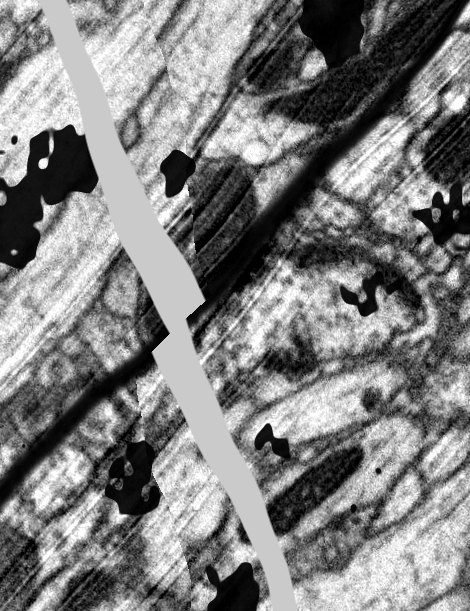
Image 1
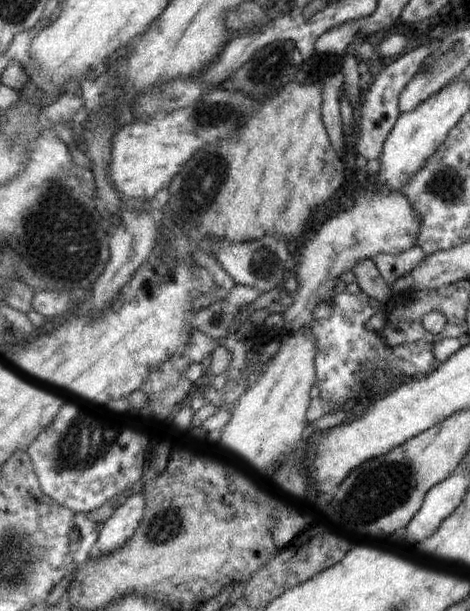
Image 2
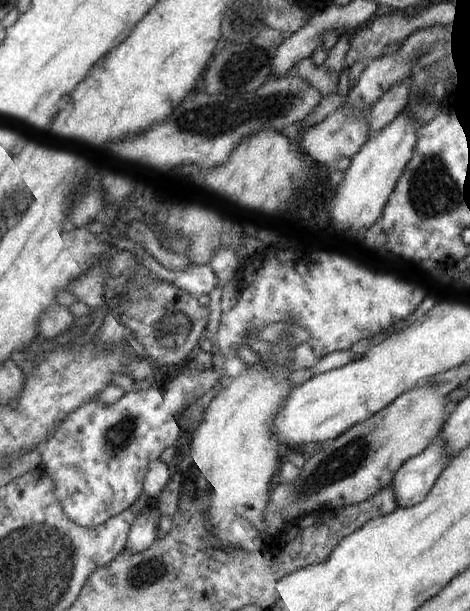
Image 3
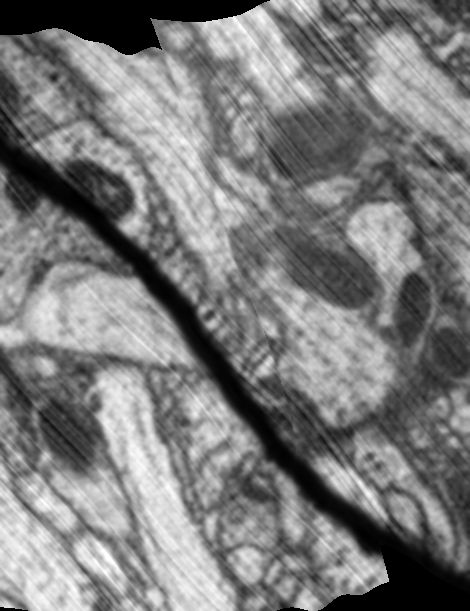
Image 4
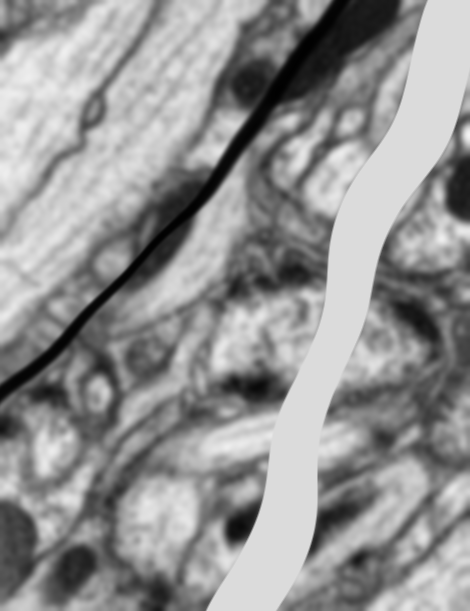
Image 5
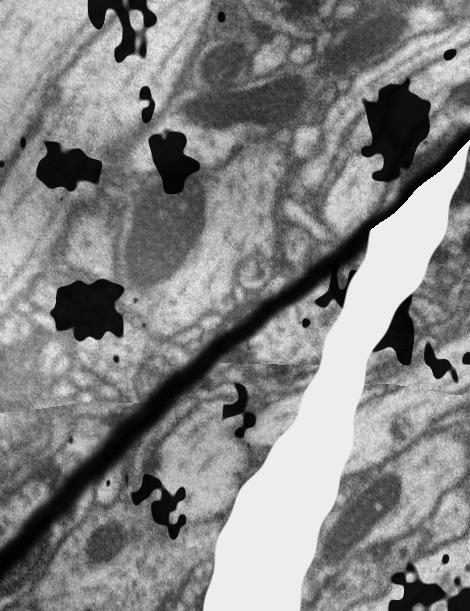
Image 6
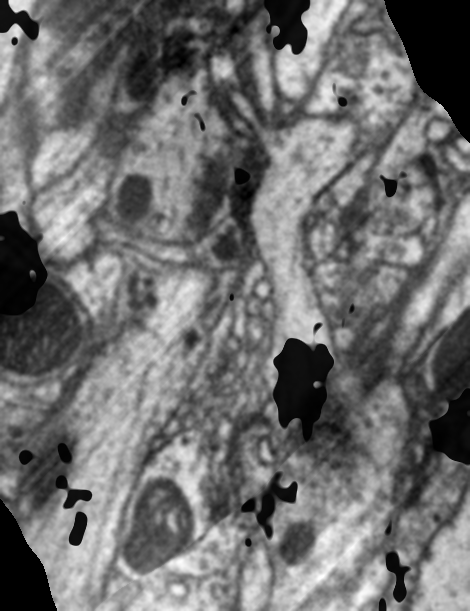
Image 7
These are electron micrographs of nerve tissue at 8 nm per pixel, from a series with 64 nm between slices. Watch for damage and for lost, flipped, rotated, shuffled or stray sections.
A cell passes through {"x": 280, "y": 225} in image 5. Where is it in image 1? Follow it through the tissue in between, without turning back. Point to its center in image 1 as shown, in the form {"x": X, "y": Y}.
{"x": 331, "y": 210}

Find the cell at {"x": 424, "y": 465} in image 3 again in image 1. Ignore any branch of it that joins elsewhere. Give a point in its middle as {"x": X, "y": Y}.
{"x": 406, "y": 493}

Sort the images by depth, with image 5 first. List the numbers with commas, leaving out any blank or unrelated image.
5, 1, 6, 3, 4, 2, 7

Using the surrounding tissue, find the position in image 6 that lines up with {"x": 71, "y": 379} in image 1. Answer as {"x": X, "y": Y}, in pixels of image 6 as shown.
{"x": 38, "y": 345}

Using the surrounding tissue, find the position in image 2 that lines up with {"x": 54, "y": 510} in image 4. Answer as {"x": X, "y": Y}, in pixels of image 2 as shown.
{"x": 433, "y": 512}

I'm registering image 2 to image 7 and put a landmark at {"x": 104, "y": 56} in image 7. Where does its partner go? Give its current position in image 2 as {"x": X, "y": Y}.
{"x": 253, "y": 23}

